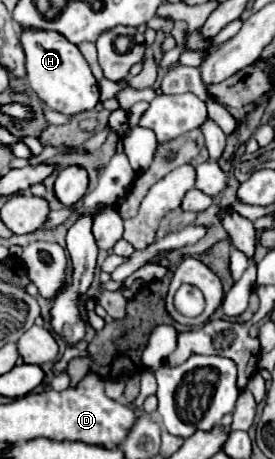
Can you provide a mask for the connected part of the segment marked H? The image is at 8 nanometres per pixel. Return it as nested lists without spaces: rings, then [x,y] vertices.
[[[21,30],[21,44],[27,56],[27,80],[33,92],[53,110],[73,116],[85,110],[93,110],[99,102],[99,84],[91,74],[89,64],[75,44],[63,38],[55,30]]]

